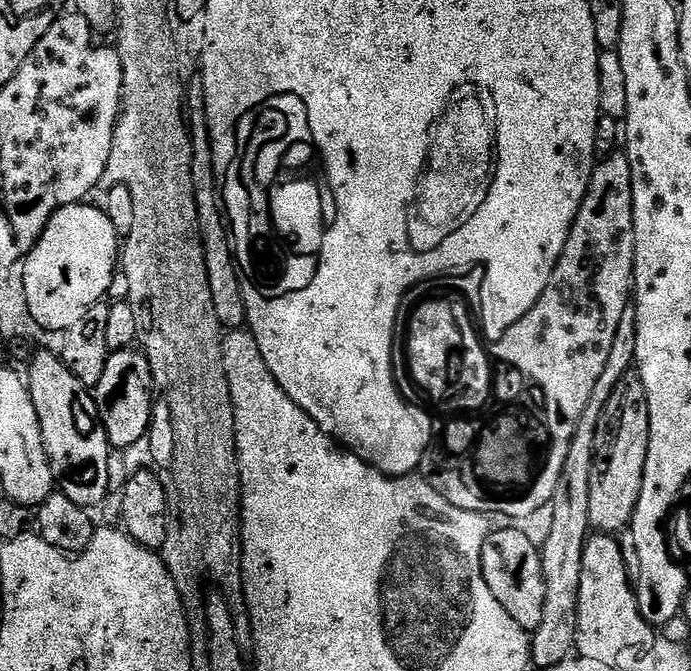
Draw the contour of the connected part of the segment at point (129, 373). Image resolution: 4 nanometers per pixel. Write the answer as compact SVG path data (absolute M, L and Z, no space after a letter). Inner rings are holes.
M113 351L109 355L106 370L102 370L102 378L96 383L94 399L100 427L113 449L132 448L147 437L152 423L153 392L152 371L143 351Z

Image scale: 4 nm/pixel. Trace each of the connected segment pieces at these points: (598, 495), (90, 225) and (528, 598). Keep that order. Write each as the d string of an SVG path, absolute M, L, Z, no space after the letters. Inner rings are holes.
M629 372L615 387L595 432L590 478L589 527L602 534L616 534L631 523L641 493L649 450L649 403L639 373Z
M81 202L59 208L49 218L32 253L23 259L26 306L31 322L56 334L74 326L90 306L107 297L111 278L118 271L121 248L118 234L103 207L91 208L88 202Z
M519 527L500 528L492 532L484 540L484 545L478 549L480 569L484 575L486 586L490 586L490 594L498 598L502 610L518 622L525 632L531 634L542 620L542 610L546 598L546 586L542 574L540 549L537 541L532 541L524 532L519 532ZM496 548L496 552L492 552Z

